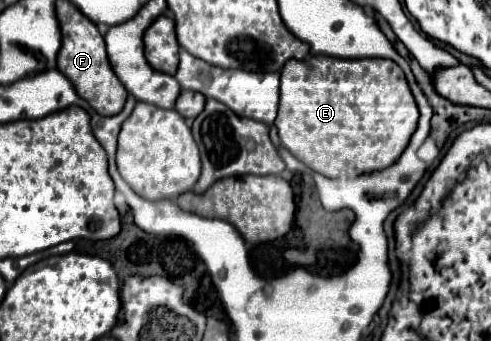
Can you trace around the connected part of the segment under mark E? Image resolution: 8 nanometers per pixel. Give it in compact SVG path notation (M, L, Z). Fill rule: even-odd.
M331 56L289 60L281 70L281 102L275 120L281 144L305 166L327 178L343 178L349 174L361 176L389 168L407 148L419 120L419 110L405 74L401 76L401 70L399 74L393 74L389 66L397 64L383 58L343 60Z

